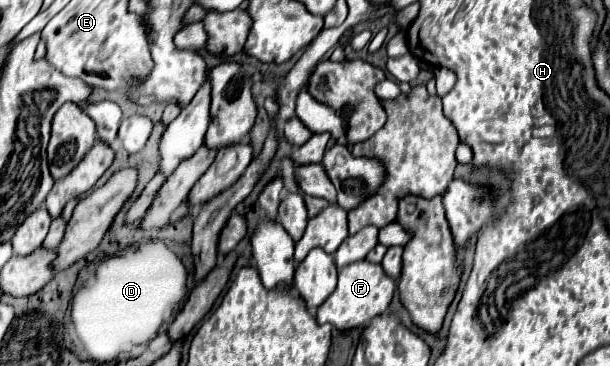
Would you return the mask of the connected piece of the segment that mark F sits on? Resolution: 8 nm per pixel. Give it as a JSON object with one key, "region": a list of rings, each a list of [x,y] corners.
{"region":[[[367,260],[349,264],[347,268],[339,272],[339,284],[335,292],[319,306],[317,322],[333,324],[337,330],[349,330],[349,328],[363,326],[365,322],[383,314],[389,308],[393,294],[395,294],[395,280],[385,274],[381,264],[373,264]]]}

